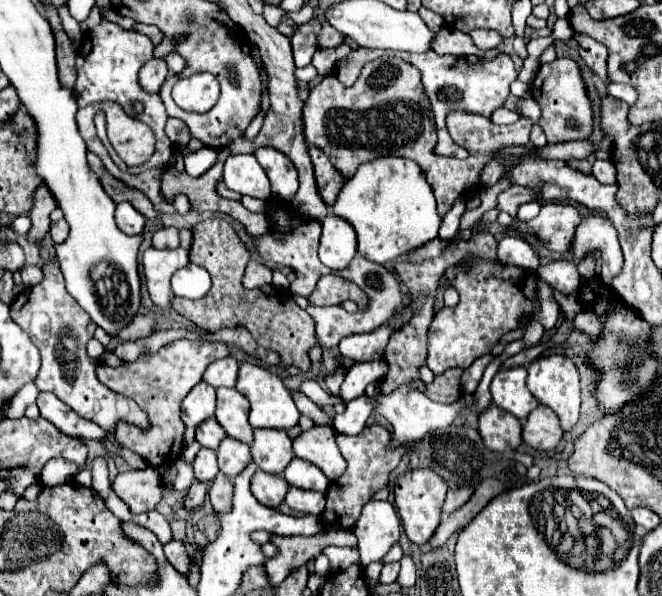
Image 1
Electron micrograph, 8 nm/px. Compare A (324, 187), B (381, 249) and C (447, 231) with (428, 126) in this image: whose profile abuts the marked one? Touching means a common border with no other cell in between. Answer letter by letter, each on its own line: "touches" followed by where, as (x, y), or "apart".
A: touches (329, 160)
B: touches (416, 163)
C: touches (452, 204)

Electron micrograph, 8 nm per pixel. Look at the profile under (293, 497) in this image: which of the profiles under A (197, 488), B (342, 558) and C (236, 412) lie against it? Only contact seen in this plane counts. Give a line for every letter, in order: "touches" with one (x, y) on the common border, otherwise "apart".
A: apart
B: apart
C: apart

